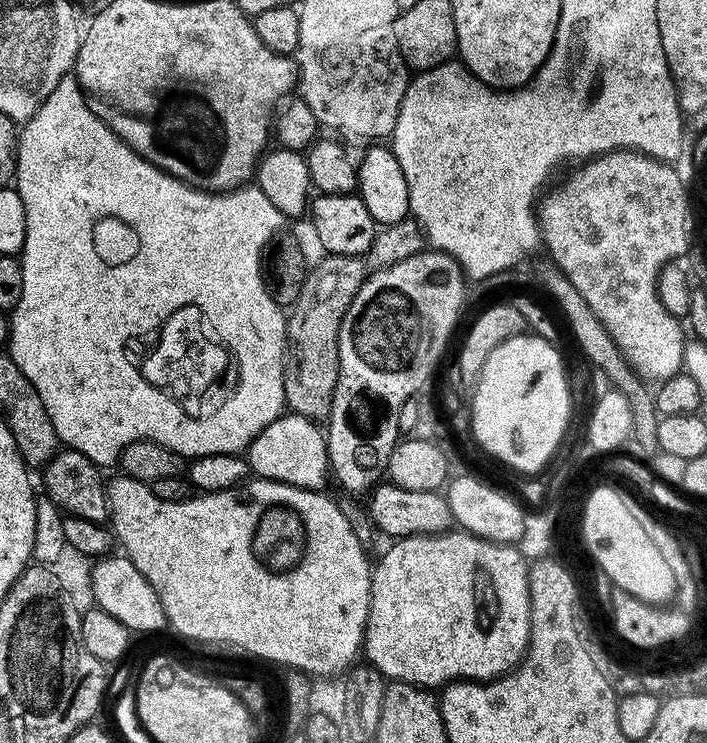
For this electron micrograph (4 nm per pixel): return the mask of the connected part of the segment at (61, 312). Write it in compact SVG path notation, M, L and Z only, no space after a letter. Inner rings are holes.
M69 74L69 75L67 75L67 76L64 76L64 77L63 77L63 78L62 78L62 82L58 82L58 86L54 86L54 94L50 94L50 98L46 98L46 102L45 102L45 103L44 103L44 104L43 104L43 105L42 105L42 106L41 106L41 107L40 107L40 108L39 108L39 110L38 110L38 111L37 111L37 112L36 112L36 113L34 113L34 115L33 115L33 116L32 116L32 117L30 117L30 118L29 118L29 119L28 119L28 120L27 120L27 122L26 122L26 123L25 123L25 124L24 124L24 125L23 125L23 128L22 128L22 131L21 131L21 132L20 132L20 133L19 133L19 136L18 136L18 147L17 147L17 148L16 148L16 149L15 149L15 151L16 151L16 174L15 174L15 179L14 179L14 187L15 187L15 189L16 189L16 193L17 193L17 194L19 194L19 196L20 196L20 197L21 197L21 198L22 198L22 206L26 206L26 242L25 242L25 243L24 243L24 250L23 250L23 253L22 253L22 255L21 255L21 256L20 256L20 257L19 257L19 262L20 262L20 265L21 265L21 266L22 266L22 302L18 302L18 306L17 306L17 307L16 307L16 309L15 309L15 310L13 310L13 312L12 312L12 313L11 313L11 314L10 314L10 335L9 335L9 337L8 337L8 339L7 339L7 341L6 341L6 348L7 348L7 351L8 351L8 352L9 352L9 353L10 353L10 355L11 355L11 358L12 358L12 360L13 360L13 361L14 361L14 363L16 363L16 365L18 365L18 367L19 367L19 368L20 368L20 369L21 369L21 370L22 370L22 374L26 374L26 378L27 378L27 379L28 379L28 380L29 380L29 381L30 381L30 382L31 382L31 384L32 384L32 387L33 387L33 389L34 389L34 392L35 392L35 395L36 395L36 396L37 396L37 397L38 397L38 396L39 396L39 395L40 395L40 400L41 400L41 402L42 402L42 403L44 403L44 408L45 408L45 410L46 410L46 411L48 411L48 420L49 420L49 422L50 422L50 423L52 423L52 428L53 428L53 430L54 430L54 431L56 431L56 436L57 436L57 438L58 438L58 439L60 439L60 440L61 440L61 442L62 442L62 443L64 443L64 444L61 444L61 445L64 445L64 446L67 446L67 447L68 447L68 448L69 448L69 449L71 449L71 451L73 451L73 452L80 452L80 453L81 453L81 454L82 454L82 455L83 455L83 456L84 456L84 457L85 457L85 458L86 458L86 459L87 459L87 460L91 460L91 461L92 461L92 463L93 463L93 464L95 464L95 465L97 465L97 466L105 466L105 465L104 465L104 464L112 464L112 465L115 465L115 464L116 464L116 463L117 463L117 461L119 461L119 458L120 458L120 455L121 455L121 454L123 454L123 453L124 453L124 449L126 449L126 448L129 448L129 446L130 446L130 445L132 445L132 444L133 444L133 443L134 443L134 442L138 442L138 441L139 441L139 440L152 440L152 441L154 441L154 443L155 443L155 444L160 444L160 445L161 445L161 446L163 446L163 448L168 448L168 449L169 449L169 450L170 450L170 451L172 451L172 452L176 452L176 453L177 453L177 454L179 454L179 456L183 456L183 457L185 457L185 458L188 458L188 457L192 457L192 458L195 458L195 457L198 457L198 456L208 456L208 455L209 455L209 454L210 454L210 453L212 453L212 452L230 452L230 453L233 453L233 454L240 454L240 453L243 453L243 452L244 452L244 451L245 451L245 449L247 449L247 447L248 447L248 445L249 445L249 444L251 444L251 443L252 443L252 437L253 437L253 436L255 436L255 435L256 435L256 433L257 433L257 432L259 432L259 431L260 431L260 429L261 429L261 428L264 428L264 427L265 427L265 426L266 426L266 425L268 425L268 421L269 421L269 420L271 420L271 419L273 419L273 418L275 418L275 417L277 417L277 416L279 416L279 415L281 415L281 413L283 413L283 412L284 412L284 411L285 411L285 408L286 408L286 405L285 405L285 402L284 402L284 354L285 354L285 351L286 351L286 349L287 349L287 347L288 347L288 339L287 339L287 338L286 338L286 328L285 328L285 321L286 321L286 312L285 312L285 309L283 309L283 308L281 308L281 307L280 307L280 305L279 305L279 304L277 304L277 302L276 302L276 297L275 297L275 295L273 295L273 293L272 293L272 292L271 292L271 291L270 291L270 288L267 288L267 286L266 286L266 285L264 285L264 276L263 276L263 274L262 274L262 273L260 273L260 259L262 259L262 258L263 258L263 256L264 256L264 259L265 259L265 256L266 256L266 249L267 249L267 248L268 248L268 247L269 247L269 244L270 244L270 241L271 241L271 240L272 240L272 239L273 239L273 237L275 237L275 236L276 236L276 235L277 235L277 233L279 233L279 232L280 232L280 231L281 231L281 229L283 229L283 228L284 228L284 227L285 227L285 225L284 225L284 226L283 226L283 224L286 224L286 217L285 217L285 216L284 216L284 215L283 215L283 214L282 214L282 213L280 213L280 212L279 212L279 210L278 210L278 208L277 208L277 206L274 206L274 205L273 205L273 203L272 203L272 202L270 202L270 199L269 199L269 198L266 198L266 196L265 196L265 195L264 195L264 194L263 194L263 192L262 192L262 190L261 190L261 189L260 189L260 187L257 187L257 186L241 186L241 187L239 187L239 188L234 188L234 189L232 189L232 191L230 191L230 192L214 192L214 191L211 191L211 190L205 190L205 189L203 189L203 188L191 188L191 187L190 187L190 186L189 186L189 185L188 185L188 184L183 184L183 183L182 183L182 182L181 182L181 181L180 181L180 180L176 180L176 179L174 179L174 177L172 177L172 176L168 176L168 175L166 175L166 173L164 173L164 171L163 171L163 170L161 170L161 169L160 169L160 168L155 168L155 167L154 167L154 166L153 166L153 165L152 165L152 164L151 164L151 163L150 163L150 162L149 162L149 161L148 161L148 160L143 160L143 158L142 158L142 157L141 157L141 156L139 156L139 154L137 154L137 152L136 152L136 151L135 151L135 150L133 150L133 149L132 149L132 148L131 148L131 147L130 147L130 146L126 146L126 145L125 145L125 144L124 144L124 141L122 141L122 140L119 140L119 139L118 139L118 138L117 138L117 136L116 136L116 135L114 135L114 134L113 134L113 133L112 133L112 132L111 132L111 130L109 130L109 129L108 129L108 126L107 126L107 124L105 124L105 123L104 123L104 121L103 121L103 120L99 120L99 118L98 118L98 117L97 117L97 116L95 116L95 115L94 115L94 113L92 113L92 111L91 111L91 110L90 110L90 106L89 106L89 105L88 105L88 101L87 101L87 100L85 100L85 98L84 98L84 91L82 91L82 90L81 90L81 88L80 88L80 84L79 84L79 82L78 82L78 81L76 81L76 77L75 77L75 75L72 75L72 74ZM190 307L193 307L193 308L195 308L195 309L197 309L197 310L199 310L199 311L201 311L201 312L203 312L203 313L204 313L204 318L205 318L205 321L207 321L207 323L208 323L208 324L209 324L209 325L212 325L212 324L216 324L216 332L217 332L217 333L216 333L216 332L215 332L215 335L216 335L216 336L217 336L217 337L219 337L219 339L220 339L220 340L221 340L221 341L222 341L222 343L223 343L223 345L224 345L224 347L225 347L225 348L227 348L227 349L229 349L229 350L231 350L231 351L232 351L232 352L233 352L233 353L236 353L236 352L240 352L240 368L241 368L241 370L242 370L242 371L244 371L244 372L248 372L248 376L244 376L244 377L242 377L242 378L241 378L241 380L240 380L240 389L238 389L238 390L237 390L237 392L236 392L236 396L237 396L237 398L238 398L238 399L240 399L240 400L244 400L244 401L242 401L242 402L241 402L241 404L240 404L240 405L238 405L238 406L237 406L237 408L232 408L232 409L230 409L230 410L229 410L229 412L228 412L228 413L226 413L226 414L225 414L225 416L212 416L212 417L210 417L210 418L209 418L209 420L200 420L200 421L198 421L198 422L197 422L197 424L196 424L196 428L192 428L192 420L191 420L191 418L190 418L190 417L188 417L188 416L187 416L187 414L186 414L186 413L184 413L184 412L183 412L183 410L182 410L182 409L180 409L180 408L183 408L183 407L181 407L181 405L180 405L180 404L179 404L179 403L177 403L177 401L176 401L176 400L175 400L175 399L173 399L173 397L171 397L171 396L152 396L152 390L166 390L166 385L165 385L165 384L163 384L163 382L161 382L161 381L160 381L160 380L159 380L159 377L156 377L156 376L155 376L155 375L154 375L154 374L153 374L153 373L152 373L152 372L151 372L151 365L149 365L149 364L144 364L144 366L142 366L142 368L138 368L138 370L140 370L140 372L138 372L138 376L136 376L136 372L132 372L132 368L128 368L128 364L124 364L124 356L120 356L120 344L159 344L159 343L160 343L160 335L161 335L161 334L162 334L162 330L163 330L163 329L164 329L164 323L166 323L166 322L167 322L167 320L169 320L169 319L170 319L170 317L171 317L171 316L173 316L173 314L175 314L175 313L176 313L176 312L177 312L177 310L179 310L179 309L180 309L180 308L190 308ZM140 378L142 378L142 380L144 380L144 384L148 384L148 388L140 388Z

